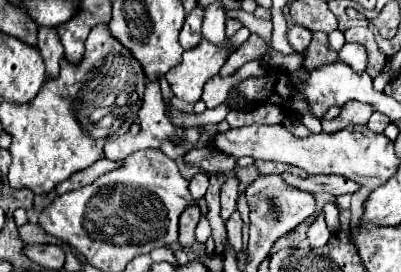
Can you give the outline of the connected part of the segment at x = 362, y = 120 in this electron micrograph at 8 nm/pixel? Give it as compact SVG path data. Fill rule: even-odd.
M348 101L348 105L342 107L342 113L334 121L322 121L324 133L336 133L352 125L366 125L372 115L372 107L358 101Z

